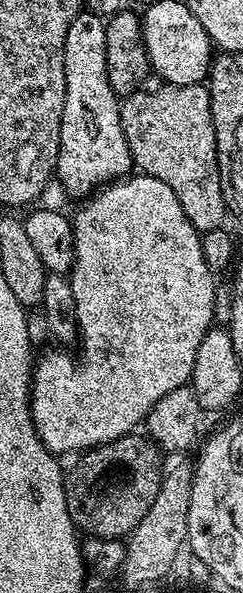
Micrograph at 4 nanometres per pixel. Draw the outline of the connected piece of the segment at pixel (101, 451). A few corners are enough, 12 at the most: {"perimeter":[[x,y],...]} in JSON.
{"perimeter":[[141,432],[65,474],[82,535],[124,539],[159,494],[163,451]]}

